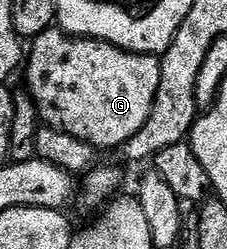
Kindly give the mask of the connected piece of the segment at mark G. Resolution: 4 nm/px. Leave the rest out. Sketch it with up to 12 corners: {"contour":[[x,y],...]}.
{"contour":[[59,26],[26,52],[47,127],[119,149],[160,85],[155,55]]}

